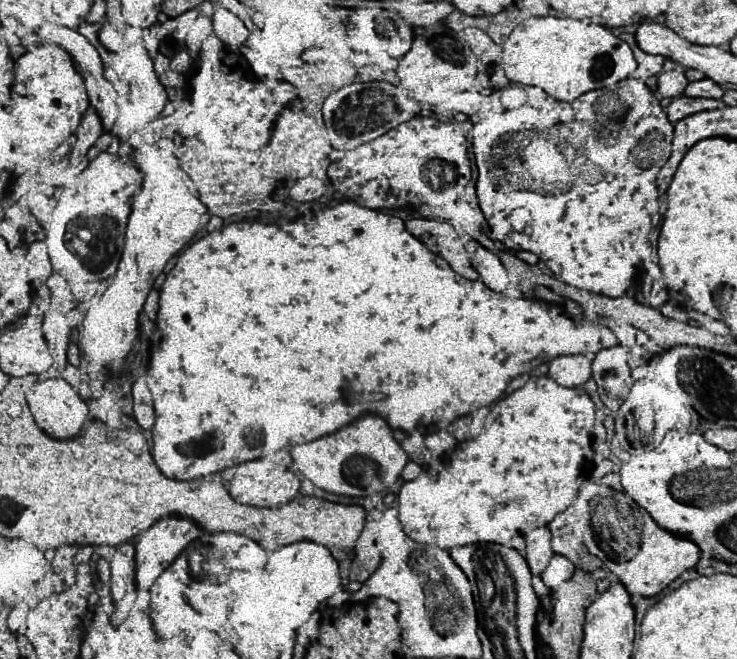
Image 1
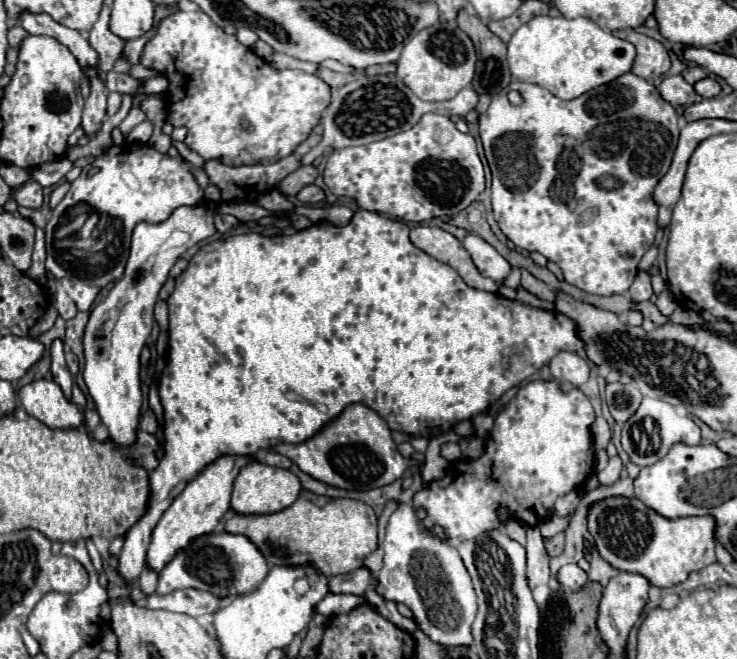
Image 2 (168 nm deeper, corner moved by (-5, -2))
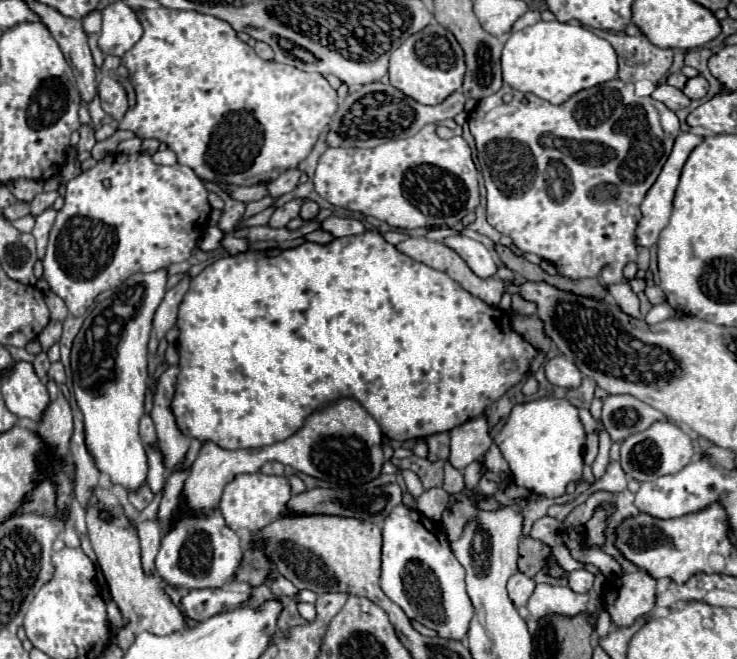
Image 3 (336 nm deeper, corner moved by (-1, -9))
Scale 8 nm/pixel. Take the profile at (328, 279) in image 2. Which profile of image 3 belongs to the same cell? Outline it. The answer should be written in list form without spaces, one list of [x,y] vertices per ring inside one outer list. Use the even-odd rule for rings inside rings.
[[[365,230],[363,234],[333,238],[329,244],[305,242],[297,248],[281,250],[277,254],[263,254],[257,250],[249,250],[235,256],[219,258],[191,278],[189,290],[179,304],[177,328],[179,328],[179,338],[177,338],[179,376],[171,400],[171,412],[175,414],[177,426],[185,436],[197,438],[201,444],[213,442],[225,450],[259,448],[287,440],[303,426],[307,416],[335,404],[339,398],[359,400],[365,406],[365,410],[377,420],[381,432],[391,440],[405,442],[405,440],[433,436],[439,432],[449,432],[451,428],[481,416],[487,406],[499,400],[509,388],[519,384],[527,376],[533,358],[539,354],[539,348],[529,344],[519,332],[511,328],[509,314],[471,296],[445,272],[433,270],[401,254],[377,230]]]

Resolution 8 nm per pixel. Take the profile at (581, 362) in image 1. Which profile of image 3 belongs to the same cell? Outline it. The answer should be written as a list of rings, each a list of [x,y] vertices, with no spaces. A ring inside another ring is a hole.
[[[555,356],[545,362],[545,376],[551,384],[561,388],[577,388],[581,384],[579,368],[563,356]]]

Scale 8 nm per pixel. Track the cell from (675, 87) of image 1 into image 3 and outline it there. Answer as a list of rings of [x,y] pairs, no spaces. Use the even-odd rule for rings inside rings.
[[[659,84],[657,88],[655,88],[655,92],[651,94],[655,100],[659,100],[659,102],[663,102],[669,110],[681,110],[681,108],[687,108],[689,104],[691,104],[691,100],[679,90],[679,88],[673,88],[673,86],[669,86],[669,84]]]

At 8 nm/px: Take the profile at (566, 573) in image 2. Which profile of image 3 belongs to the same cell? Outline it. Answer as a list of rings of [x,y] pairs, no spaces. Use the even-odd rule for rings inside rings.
[[[575,570],[567,576],[567,582],[569,582],[569,588],[573,592],[591,592],[593,574],[587,570]]]

